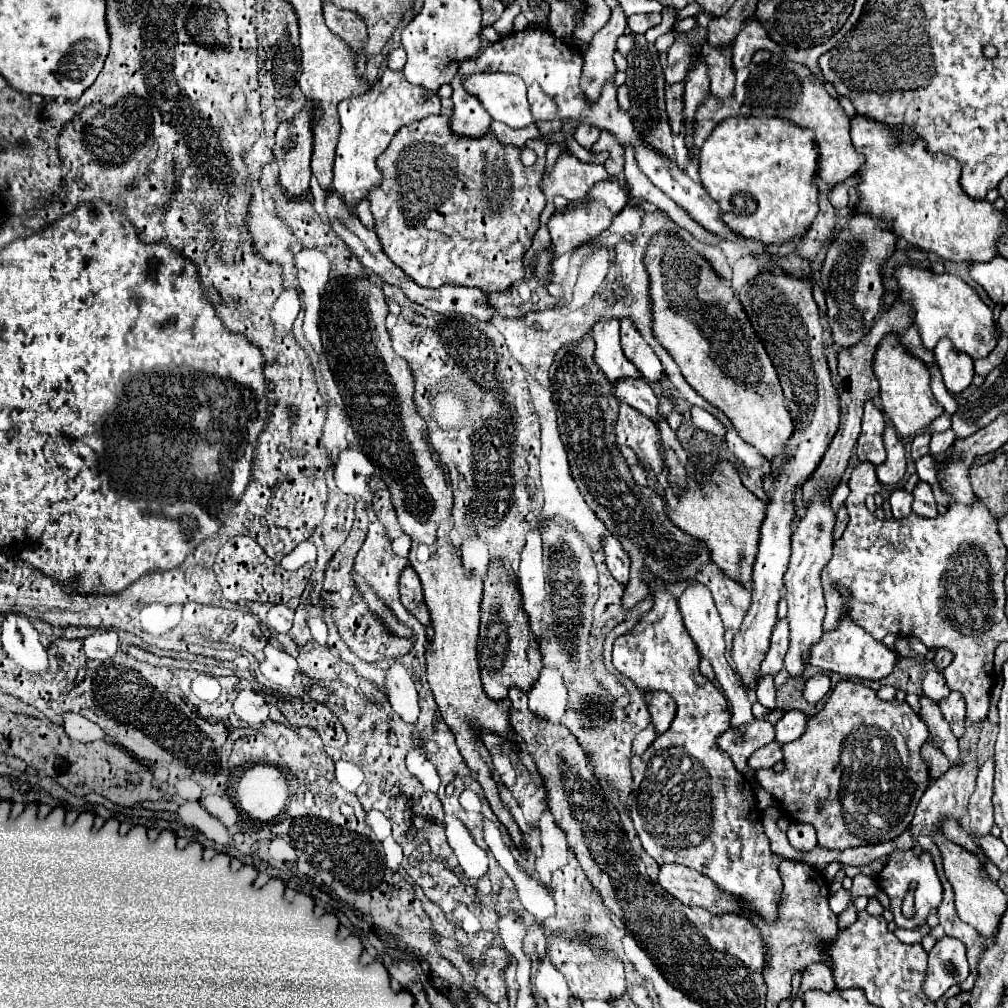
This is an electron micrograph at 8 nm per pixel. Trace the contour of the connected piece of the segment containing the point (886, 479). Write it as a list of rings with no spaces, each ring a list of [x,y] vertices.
[[[890,422],[886,424],[886,430],[884,430],[884,446],[886,446],[888,458],[884,464],[880,464],[876,468],[876,474],[884,486],[894,486],[902,480],[902,476],[906,472],[906,454],[904,454],[902,440],[898,438],[898,434]]]

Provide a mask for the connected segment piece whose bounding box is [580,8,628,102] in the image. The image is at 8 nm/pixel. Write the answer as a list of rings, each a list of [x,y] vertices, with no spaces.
[[[614,8],[610,22],[592,38],[588,50],[584,52],[580,88],[584,90],[584,96],[588,102],[598,102],[598,98],[602,94],[602,86],[608,80],[614,80],[614,76],[616,76],[614,50],[616,50],[618,36],[624,34],[626,20],[628,18],[622,12],[622,8]]]

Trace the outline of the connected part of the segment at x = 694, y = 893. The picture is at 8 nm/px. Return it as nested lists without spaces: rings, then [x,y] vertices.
[[[662,864],[658,884],[686,906],[708,908],[714,914],[740,914],[738,900],[730,894],[718,894],[714,882],[678,864]]]

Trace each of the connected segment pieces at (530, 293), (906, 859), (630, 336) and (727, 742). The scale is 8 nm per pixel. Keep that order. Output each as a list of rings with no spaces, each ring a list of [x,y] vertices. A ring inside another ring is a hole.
[[[534,276],[516,282],[506,294],[486,294],[486,298],[490,298],[490,306],[506,318],[520,318],[528,310],[546,310],[556,302]]]
[[[914,848],[910,850],[894,850],[888,854],[888,862],[884,864],[882,872],[876,874],[876,882],[878,882],[878,888],[882,892],[888,894],[890,902],[892,902],[892,914],[894,914],[894,922],[898,928],[920,928],[926,924],[926,918],[930,912],[934,912],[940,902],[942,902],[942,884],[940,884],[940,878],[936,874],[936,868],[934,868],[934,860],[932,860],[932,854],[930,852],[920,852],[916,854]],[[914,886],[914,900],[916,900],[916,916],[912,920],[904,918],[902,912],[900,912],[900,906],[902,906],[902,900],[904,900],[904,894]]]
[[[622,318],[620,324],[622,324],[622,330],[620,330],[622,350],[626,358],[642,372],[642,376],[656,382],[662,376],[662,366],[658,362],[658,356],[646,344],[646,340],[638,334],[638,328],[634,326],[634,322],[630,322],[630,318]]]
[[[754,720],[742,728],[728,728],[718,738],[718,746],[730,754],[738,772],[752,778],[754,772],[748,770],[746,766],[748,756],[772,740],[774,740],[774,726],[764,720]]]

